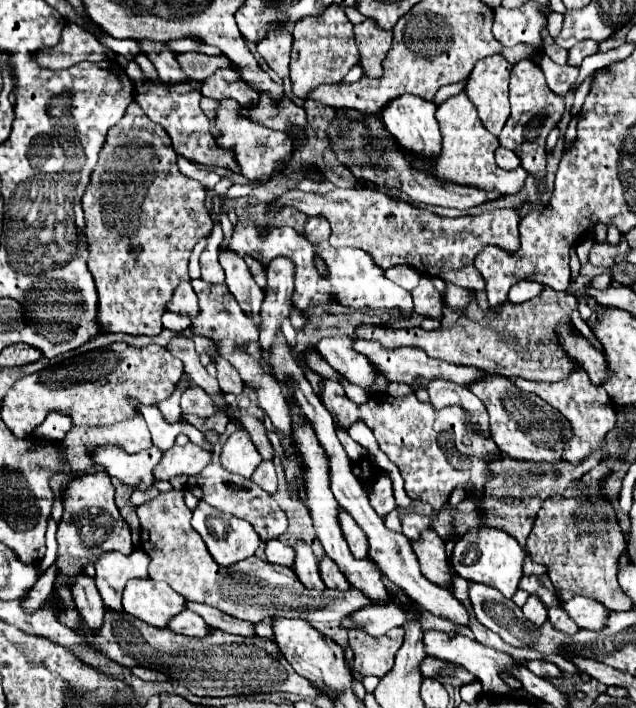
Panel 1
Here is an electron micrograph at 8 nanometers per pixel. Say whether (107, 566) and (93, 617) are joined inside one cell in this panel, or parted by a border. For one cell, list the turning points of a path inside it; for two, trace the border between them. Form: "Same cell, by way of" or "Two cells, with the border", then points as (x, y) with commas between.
Two cells, with the border (94, 578), (95, 584), (97, 585), (97, 590), (99, 590), (99, 594), (103, 599), (103, 604), (106, 606), (107, 609)

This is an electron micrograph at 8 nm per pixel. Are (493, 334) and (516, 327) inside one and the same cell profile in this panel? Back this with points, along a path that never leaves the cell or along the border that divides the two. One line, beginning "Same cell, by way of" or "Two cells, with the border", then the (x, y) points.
Same cell, by way of (505, 337)

